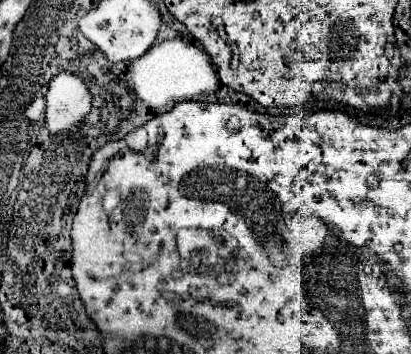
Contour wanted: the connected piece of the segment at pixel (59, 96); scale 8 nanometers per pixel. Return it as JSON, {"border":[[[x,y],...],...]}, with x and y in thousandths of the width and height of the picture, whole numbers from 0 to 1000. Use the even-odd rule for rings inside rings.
{"border":[[[144,201],[114,246],[109,297],[168,319],[168,353],[202,347],[207,325],[226,308],[226,268],[187,206]]]}

